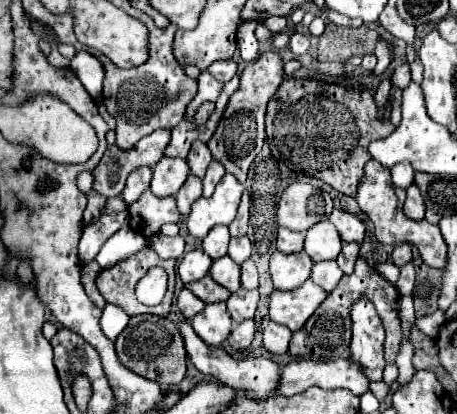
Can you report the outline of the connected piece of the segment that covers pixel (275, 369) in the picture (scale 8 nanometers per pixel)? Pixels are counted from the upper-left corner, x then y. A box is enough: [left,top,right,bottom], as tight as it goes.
[176,320,280,398]

